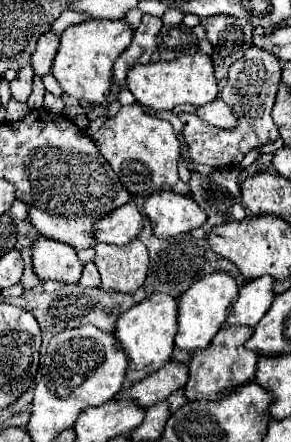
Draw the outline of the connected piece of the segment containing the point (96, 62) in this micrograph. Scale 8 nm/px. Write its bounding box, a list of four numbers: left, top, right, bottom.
[52,19,132,103]

